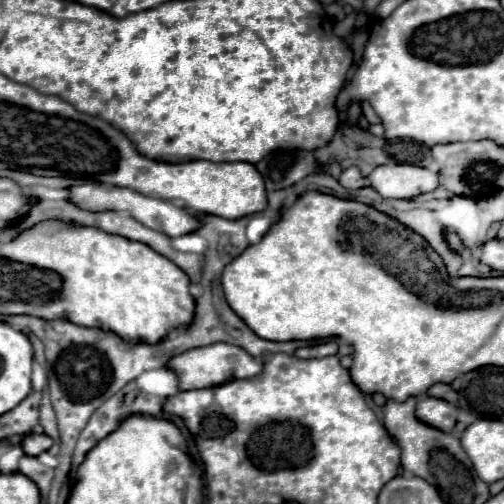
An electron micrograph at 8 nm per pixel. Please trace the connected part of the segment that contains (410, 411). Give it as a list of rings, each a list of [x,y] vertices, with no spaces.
[[[409,397],[405,403],[397,403],[393,399],[387,399],[383,411],[385,411],[385,417],[383,417],[385,427],[397,439],[397,443],[399,443],[399,447],[403,451],[401,453],[401,465],[403,465],[405,471],[409,471],[413,475],[419,475],[425,481],[429,481],[431,485],[435,485],[435,475],[433,475],[433,471],[429,467],[429,459],[431,459],[433,449],[445,449],[447,453],[453,455],[453,459],[457,459],[457,463],[471,463],[455,435],[445,433],[445,431],[441,431],[437,427],[431,427],[431,425],[423,423],[421,419],[417,419],[417,415],[415,415],[415,397]]]

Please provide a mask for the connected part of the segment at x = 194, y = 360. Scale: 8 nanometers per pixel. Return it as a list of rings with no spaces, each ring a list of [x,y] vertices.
[[[213,343],[207,347],[199,347],[199,349],[191,349],[185,351],[173,359],[167,361],[167,367],[171,367],[173,371],[179,373],[179,387],[183,391],[193,391],[193,389],[211,389],[217,385],[225,385],[233,379],[255,379],[263,373],[263,363],[255,357],[251,357],[245,349],[237,347],[237,345],[229,345],[229,343]]]

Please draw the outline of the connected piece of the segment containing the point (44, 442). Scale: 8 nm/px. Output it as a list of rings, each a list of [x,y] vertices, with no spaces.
[[[27,435],[27,437],[23,437],[21,447],[23,447],[25,455],[37,457],[39,453],[47,451],[47,449],[51,447],[51,443],[53,443],[53,441],[51,441],[51,437],[47,437],[47,435]]]

